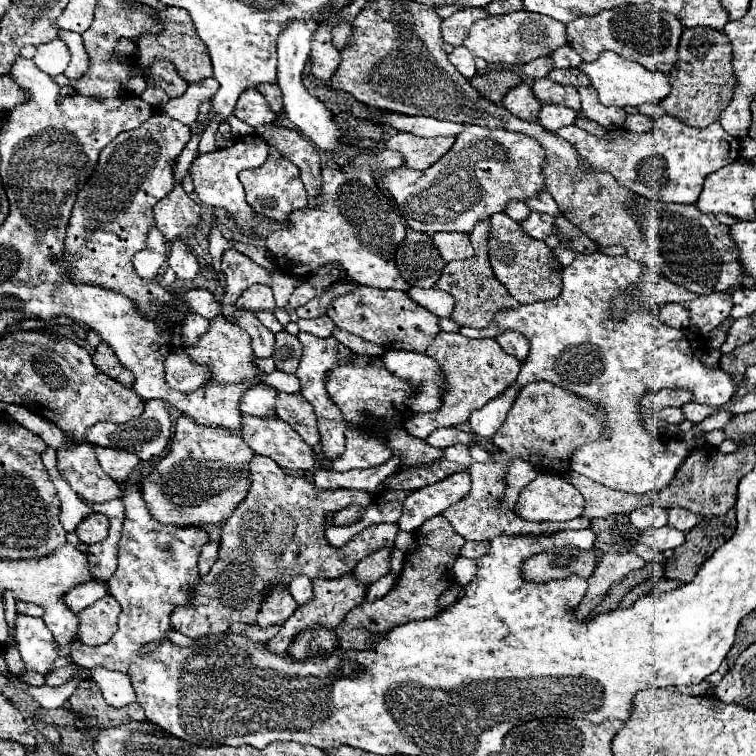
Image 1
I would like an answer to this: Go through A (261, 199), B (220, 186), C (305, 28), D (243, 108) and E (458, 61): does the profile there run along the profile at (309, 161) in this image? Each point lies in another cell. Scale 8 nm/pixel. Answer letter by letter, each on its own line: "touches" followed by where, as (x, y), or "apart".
A: touches (296, 167)
B: touches (260, 137)
C: touches (308, 140)
D: touches (265, 123)
E: apart

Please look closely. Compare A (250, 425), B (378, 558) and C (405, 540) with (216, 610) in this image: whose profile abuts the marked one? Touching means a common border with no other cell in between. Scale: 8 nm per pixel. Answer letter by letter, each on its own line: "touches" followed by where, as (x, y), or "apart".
A: touches (278, 464)
B: touches (371, 553)
C: touches (395, 537)

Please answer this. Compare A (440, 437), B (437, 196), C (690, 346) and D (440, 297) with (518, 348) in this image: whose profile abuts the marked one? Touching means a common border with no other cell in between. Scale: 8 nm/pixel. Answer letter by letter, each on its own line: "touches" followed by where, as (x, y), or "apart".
A: apart
B: apart
C: touches (520, 333)
D: apart

